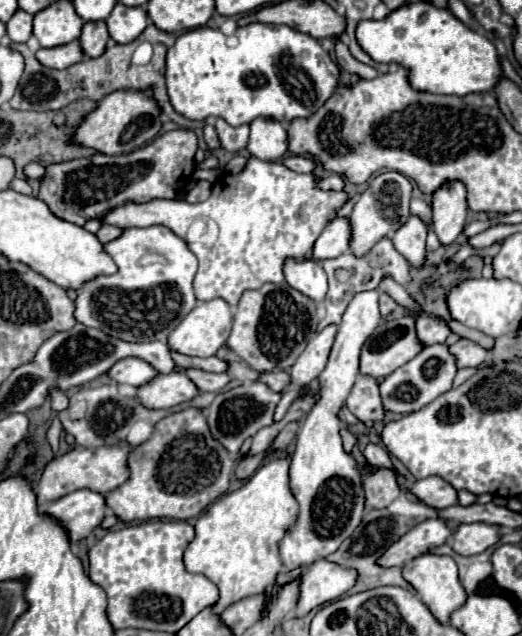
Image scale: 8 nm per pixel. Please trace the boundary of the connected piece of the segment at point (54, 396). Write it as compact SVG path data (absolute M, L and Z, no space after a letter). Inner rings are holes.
M52 388L48 396L50 396L52 410L60 412L60 410L64 410L64 408L68 406L68 396L66 396L66 392L64 392L64 390L60 390L60 388Z

